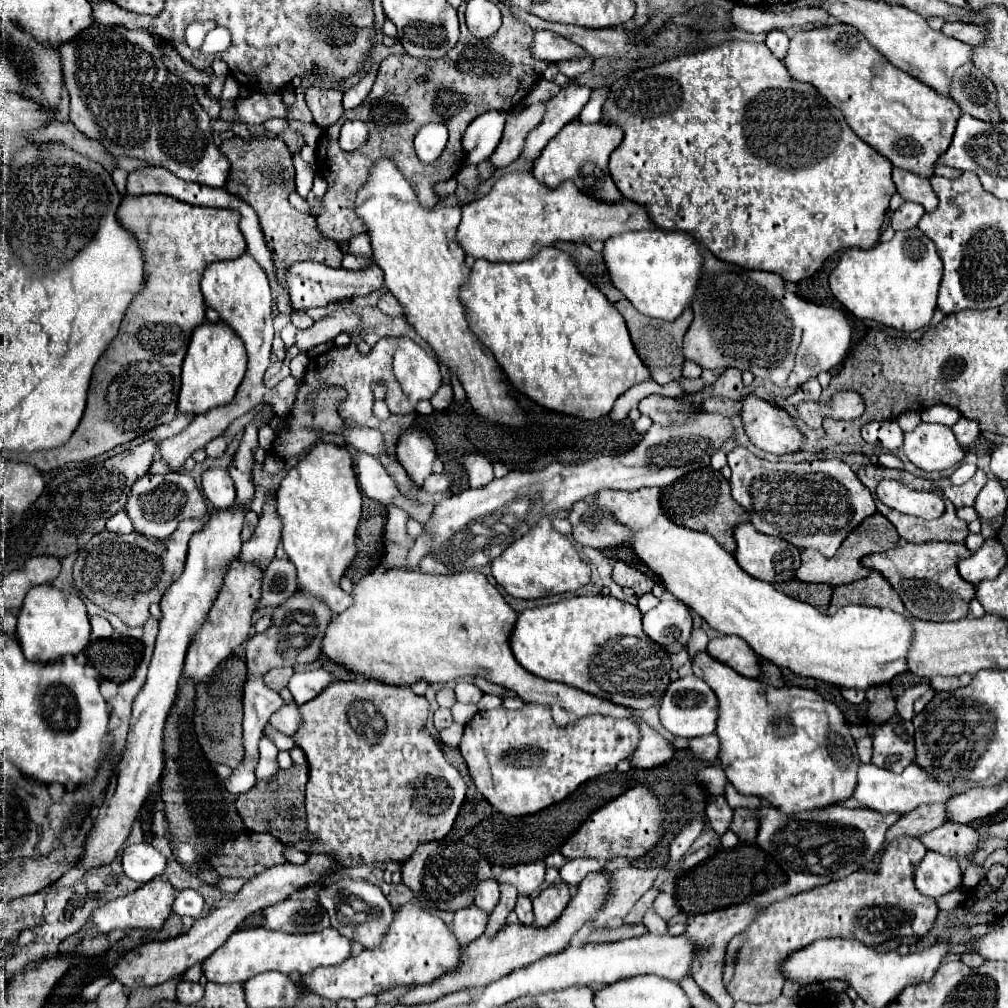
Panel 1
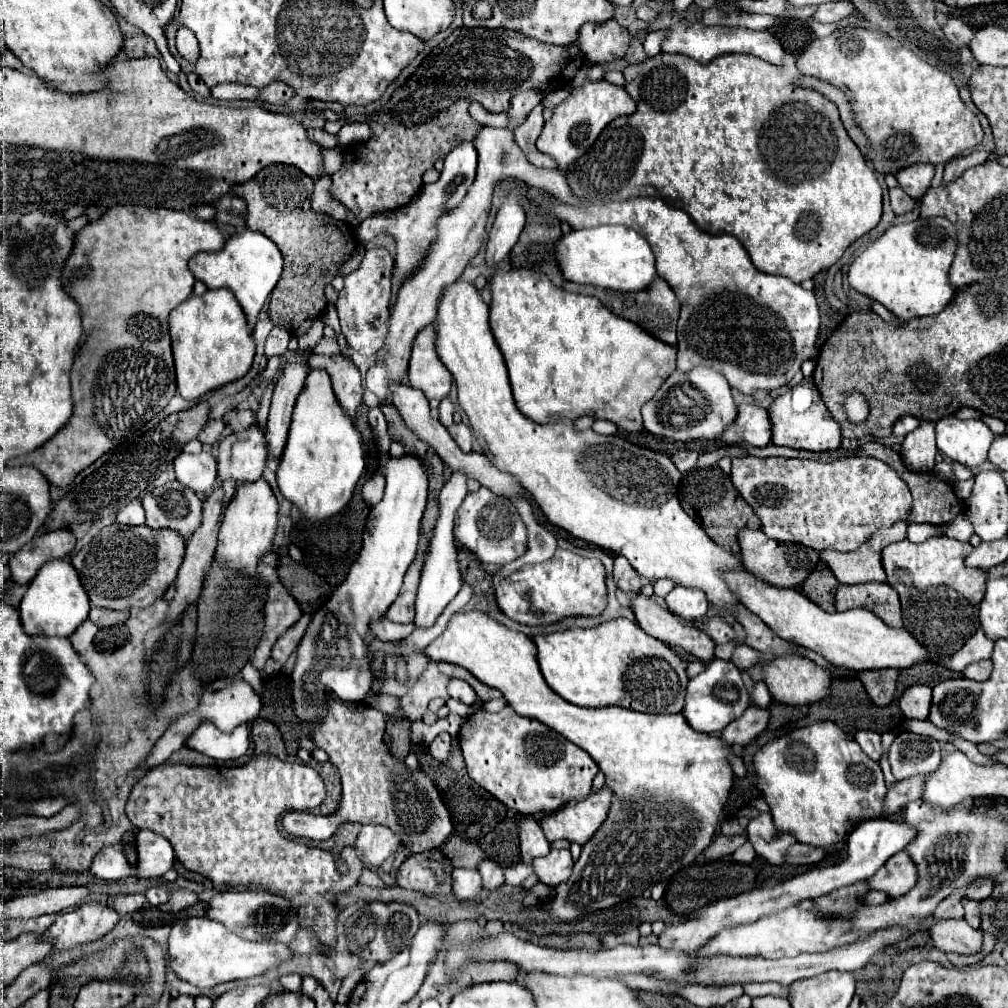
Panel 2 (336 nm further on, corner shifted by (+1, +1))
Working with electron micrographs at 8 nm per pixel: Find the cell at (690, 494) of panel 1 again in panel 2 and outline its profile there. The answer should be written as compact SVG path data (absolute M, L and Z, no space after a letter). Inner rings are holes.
M720 467L710 469L692 469L682 475L678 497L684 507L684 511L710 535L714 543L718 543L722 549L730 553L740 553L738 547L738 531L748 529L760 529L760 519L752 511L752 507L742 499L742 495L732 489L730 475L726 475Z

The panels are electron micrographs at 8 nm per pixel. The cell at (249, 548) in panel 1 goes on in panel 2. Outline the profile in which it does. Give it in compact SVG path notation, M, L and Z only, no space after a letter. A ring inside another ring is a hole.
M310 351L296 353L288 363L284 365L282 375L276 381L276 389L272 395L272 405L270 405L270 415L268 415L268 427L266 427L266 439L268 439L268 451L276 459L280 459L286 437L288 437L288 427L292 421L292 409L296 405L298 393L304 387L304 379L308 375L308 365L306 357Z

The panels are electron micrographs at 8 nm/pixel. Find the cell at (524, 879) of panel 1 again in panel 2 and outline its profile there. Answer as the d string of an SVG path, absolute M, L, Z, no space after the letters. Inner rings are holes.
M520 815L516 819L518 835L520 835L520 851L524 861L532 861L536 857L544 857L550 851L550 843L546 841L540 823L532 815Z

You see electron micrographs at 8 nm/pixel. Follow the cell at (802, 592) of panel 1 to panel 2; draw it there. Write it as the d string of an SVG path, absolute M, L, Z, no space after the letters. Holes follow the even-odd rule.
M818 563L818 567L814 569L814 573L810 573L810 577L804 583L800 583L796 589L800 593L804 593L806 597L810 597L824 611L834 613L836 611L834 609L836 587L838 587L838 579L828 569L828 565L826 563Z

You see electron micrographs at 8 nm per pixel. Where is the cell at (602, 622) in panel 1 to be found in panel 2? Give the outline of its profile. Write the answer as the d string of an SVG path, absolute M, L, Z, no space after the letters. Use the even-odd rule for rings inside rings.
M612 619L592 629L566 629L534 637L546 683L580 707L626 707L642 713L680 713L688 685L688 659L644 633L628 619Z

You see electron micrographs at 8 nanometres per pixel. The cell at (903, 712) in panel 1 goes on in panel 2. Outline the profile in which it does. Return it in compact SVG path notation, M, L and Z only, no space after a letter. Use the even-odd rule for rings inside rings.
M978 629L968 641L966 645L946 663L948 669L952 671L964 671L970 663L982 661L982 659L990 659L992 657L992 649L994 649L994 641L990 641L982 629Z

